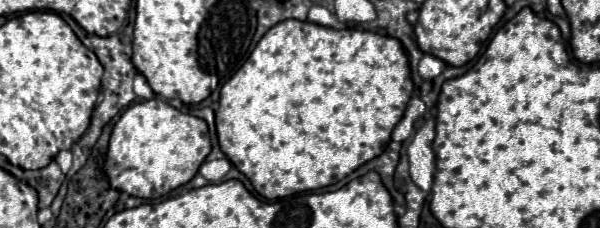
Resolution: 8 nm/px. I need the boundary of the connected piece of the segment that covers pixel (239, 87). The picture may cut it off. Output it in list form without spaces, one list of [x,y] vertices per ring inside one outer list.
[[[287,19],[273,25],[261,37],[249,59],[221,87],[221,101],[215,111],[219,145],[227,159],[265,199],[321,189],[385,151],[411,93],[409,61],[399,39],[353,27],[331,29]]]

